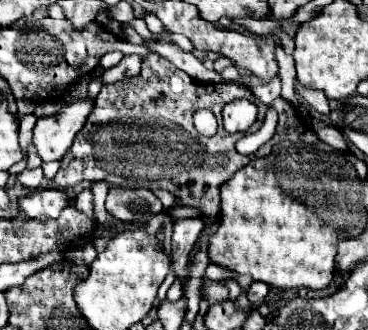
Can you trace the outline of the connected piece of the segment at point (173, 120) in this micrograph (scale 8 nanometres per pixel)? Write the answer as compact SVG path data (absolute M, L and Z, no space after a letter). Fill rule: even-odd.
M156 53L148 55L142 63L142 71L136 77L102 85L102 91L96 97L96 107L90 113L86 125L76 135L70 151L62 157L60 169L54 175L54 183L64 189L74 187L80 181L106 181L124 189L168 189L178 201L182 201L182 205L200 209L204 213L204 225L210 227L220 211L220 187L238 169L248 165L252 159L266 157L274 143L318 141L314 131L300 121L296 109L288 101L276 99L272 103L272 109L278 111L278 129L274 139L252 155L240 155L234 151L234 135L222 127L218 127L214 137L200 137L194 125L190 127L190 103L198 103L198 109L212 109L212 97L252 101L260 111L258 123L264 121L268 111L268 105L238 85L200 85L196 79L190 79L190 75L176 69L164 57ZM88 137L92 141L90 151Z

